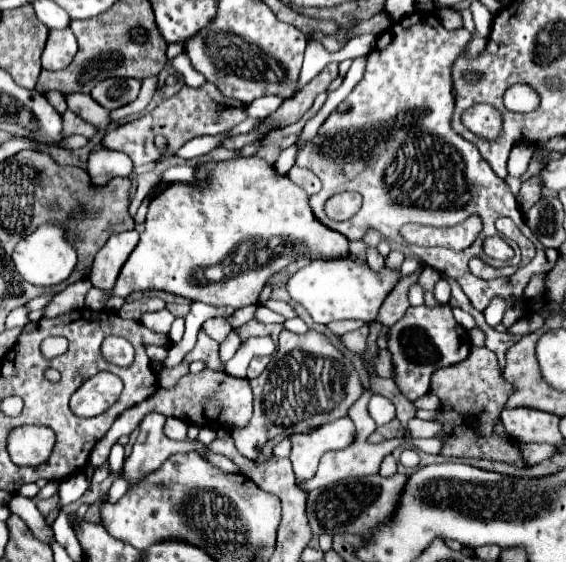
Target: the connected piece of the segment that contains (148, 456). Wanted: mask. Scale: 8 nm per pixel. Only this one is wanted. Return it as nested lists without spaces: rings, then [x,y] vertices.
[[[147,413],[141,421],[141,433],[133,445],[133,453],[125,459],[123,475],[129,477],[129,483],[135,485],[145,475],[161,467],[171,455],[176,453],[197,452],[202,454],[207,447],[194,441],[171,441],[165,437],[163,426],[167,417],[161,413]]]

